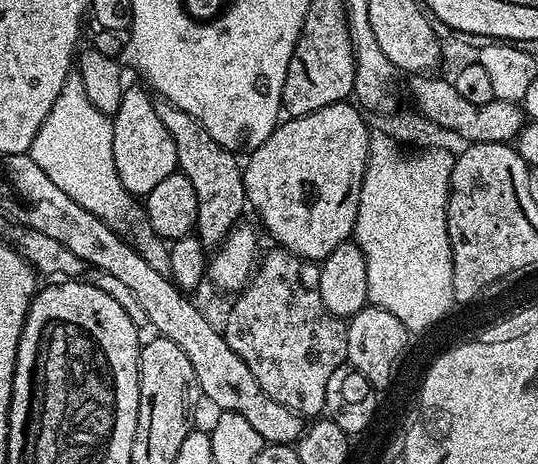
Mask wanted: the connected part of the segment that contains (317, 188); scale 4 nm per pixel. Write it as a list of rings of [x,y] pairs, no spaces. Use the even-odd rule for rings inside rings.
[[[347,101],[334,103],[308,115],[284,118],[271,136],[246,156],[247,163],[245,159],[243,184],[250,210],[259,214],[262,230],[267,230],[282,250],[291,251],[302,259],[327,259],[337,245],[352,238],[355,230],[371,135],[363,120],[364,112],[349,104]]]

